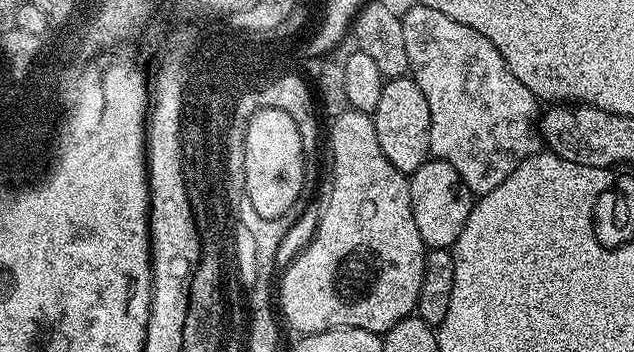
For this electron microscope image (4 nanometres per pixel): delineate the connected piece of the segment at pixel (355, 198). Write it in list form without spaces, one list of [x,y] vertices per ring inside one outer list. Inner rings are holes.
[[[348,109],[342,115],[331,118],[332,124],[332,190],[328,193],[328,202],[324,205],[324,214],[320,217],[320,226],[312,237],[312,242],[297,255],[292,261],[292,266],[284,273],[284,278],[278,281],[278,309],[288,320],[292,329],[297,329],[297,334],[321,333],[327,329],[361,329],[381,335],[388,332],[402,319],[416,313],[418,291],[422,291],[422,271],[424,270],[424,255],[426,246],[422,243],[422,235],[418,235],[418,226],[414,224],[414,211],[410,203],[410,187],[408,177],[386,155],[382,155],[382,147],[378,147],[378,131],[374,131],[371,116],[360,113],[357,109]]]

